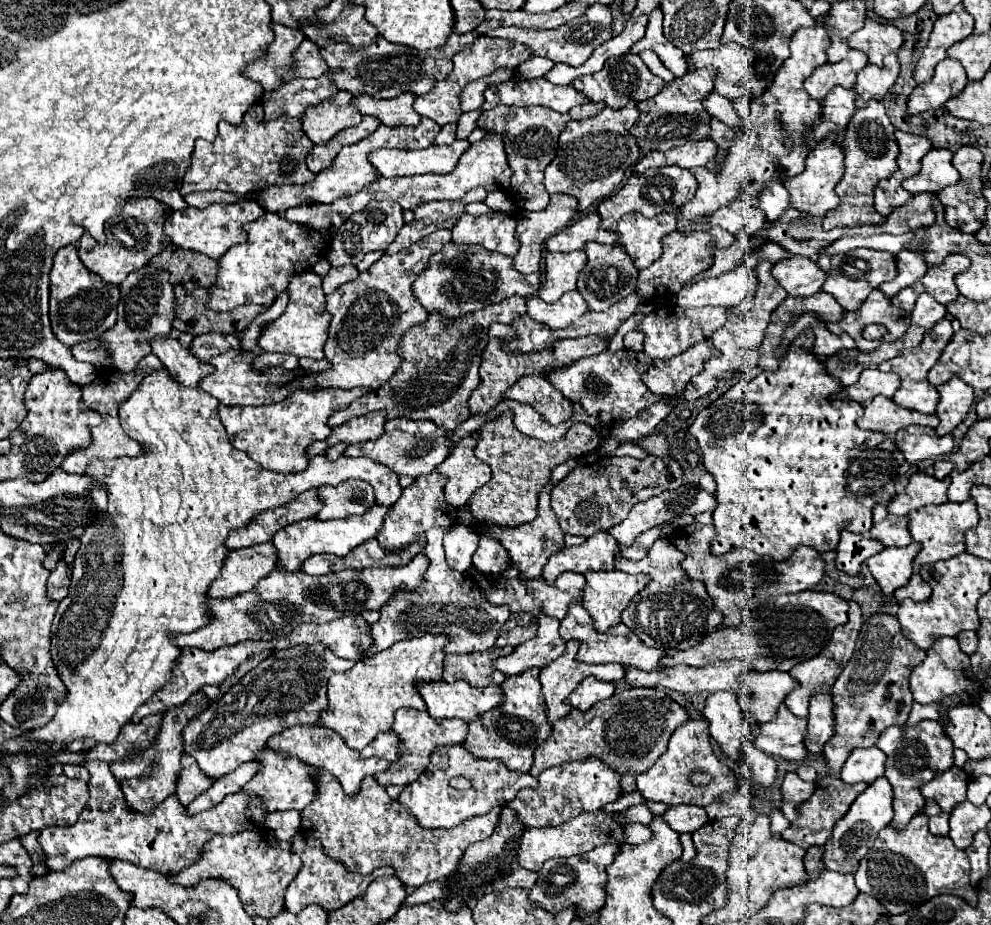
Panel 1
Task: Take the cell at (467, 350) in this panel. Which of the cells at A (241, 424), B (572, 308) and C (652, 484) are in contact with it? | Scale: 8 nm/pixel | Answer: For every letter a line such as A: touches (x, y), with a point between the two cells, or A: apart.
A: touches (344, 408)
B: touches (525, 304)
C: apart

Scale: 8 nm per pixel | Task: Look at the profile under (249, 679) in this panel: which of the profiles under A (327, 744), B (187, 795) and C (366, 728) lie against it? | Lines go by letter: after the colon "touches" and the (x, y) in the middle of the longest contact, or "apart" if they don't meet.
A: touches (289, 728)
B: touches (198, 765)
C: touches (326, 690)

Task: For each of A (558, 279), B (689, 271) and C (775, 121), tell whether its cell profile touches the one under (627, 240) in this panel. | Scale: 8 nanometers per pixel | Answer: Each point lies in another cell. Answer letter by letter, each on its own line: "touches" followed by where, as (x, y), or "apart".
A: apart
B: touches (662, 250)
C: touches (676, 221)

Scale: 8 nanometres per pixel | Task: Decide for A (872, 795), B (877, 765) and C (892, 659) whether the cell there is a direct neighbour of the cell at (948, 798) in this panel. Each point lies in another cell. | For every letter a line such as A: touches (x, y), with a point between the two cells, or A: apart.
A: apart
B: apart
C: apart

